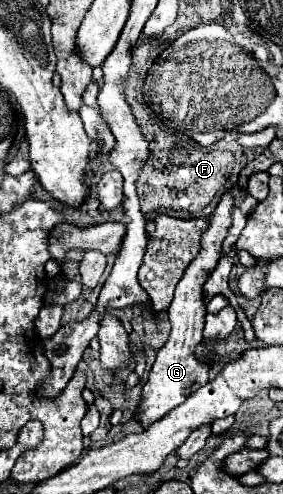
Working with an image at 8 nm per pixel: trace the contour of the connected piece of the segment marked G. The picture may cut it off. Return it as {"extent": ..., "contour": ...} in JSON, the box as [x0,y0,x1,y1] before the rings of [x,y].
{"extent":[139,189,233,427],"contour":[[[231,189],[223,193],[219,205],[215,207],[209,227],[203,233],[201,251],[199,255],[189,263],[187,271],[183,273],[183,279],[175,287],[175,297],[171,301],[169,319],[171,319],[171,335],[169,341],[159,349],[157,359],[149,371],[149,379],[143,385],[143,401],[139,405],[139,421],[143,427],[149,427],[157,421],[157,415],[167,415],[171,409],[181,405],[193,391],[203,387],[209,377],[209,365],[199,363],[195,357],[195,347],[203,341],[203,327],[205,327],[205,301],[203,301],[203,285],[209,279],[211,271],[217,267],[217,261],[221,257],[221,243],[227,235],[227,229],[231,227],[231,215],[233,215],[233,195]]]}

